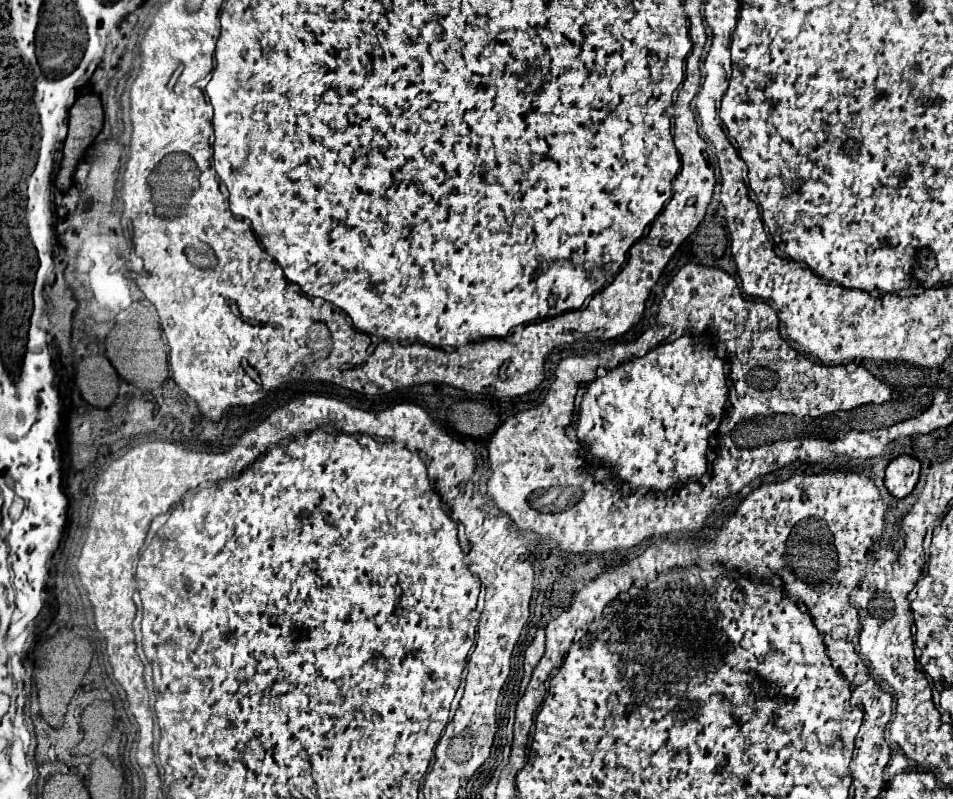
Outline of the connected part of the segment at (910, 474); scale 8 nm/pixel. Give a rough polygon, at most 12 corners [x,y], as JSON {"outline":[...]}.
{"outline":[[893,458],[885,486],[895,498],[911,494],[919,478],[919,460]]}

